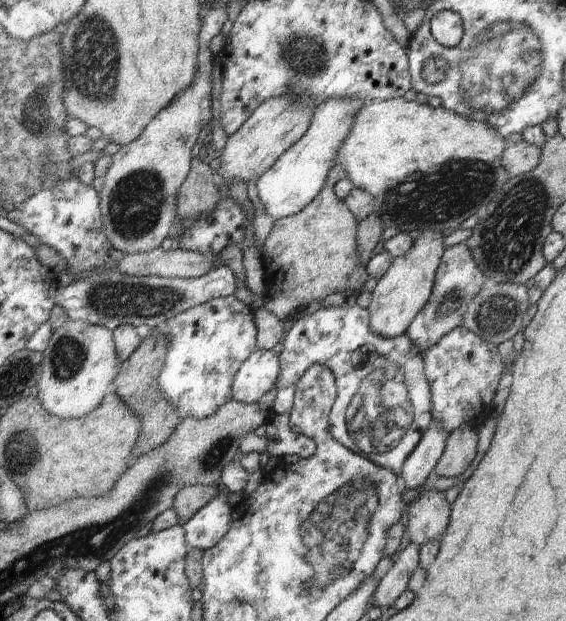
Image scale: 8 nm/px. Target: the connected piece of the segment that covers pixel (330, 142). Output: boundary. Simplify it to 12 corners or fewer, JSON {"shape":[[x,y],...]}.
{"shape":[[353,98],[315,107],[309,129],[256,181],[273,220],[305,209],[356,114]]}

